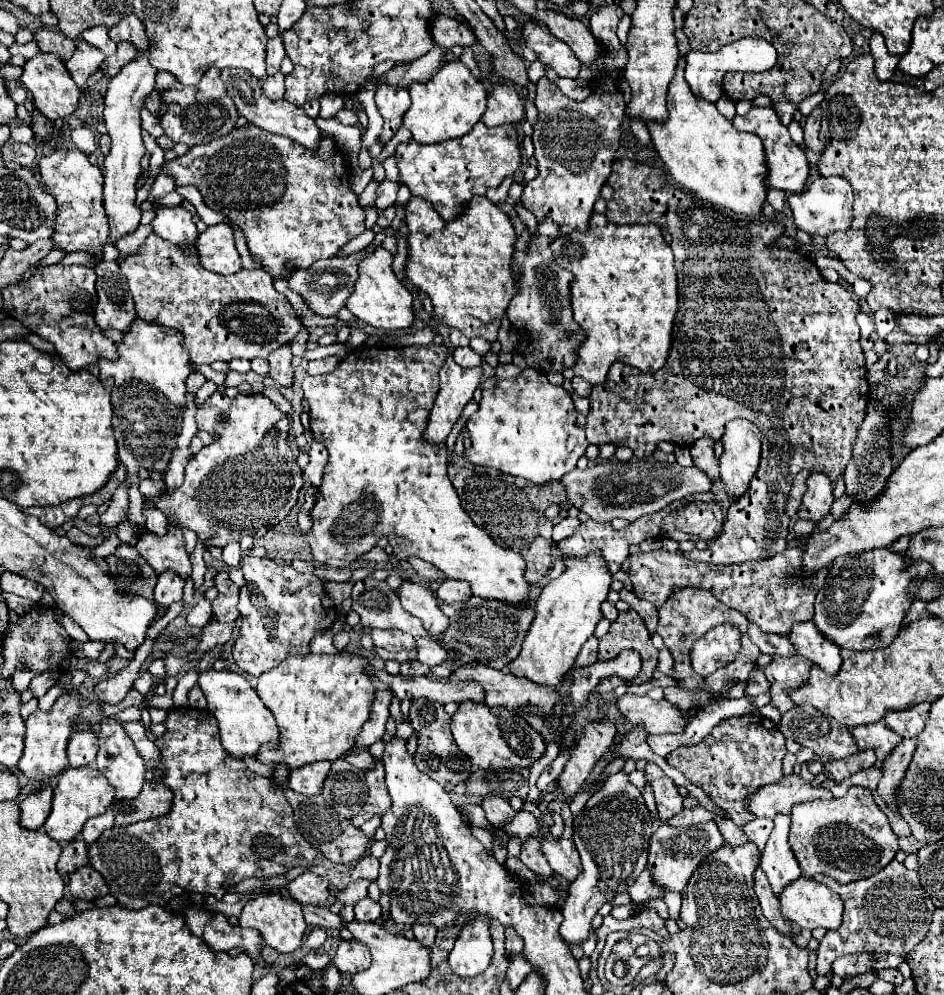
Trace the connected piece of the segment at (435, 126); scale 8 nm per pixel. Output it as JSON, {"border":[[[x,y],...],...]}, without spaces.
{"border":[[[458,59],[448,61],[428,83],[412,83],[408,91],[412,105],[404,115],[404,127],[418,143],[442,143],[448,139],[460,139],[472,131],[472,127],[486,111],[486,87]]]}

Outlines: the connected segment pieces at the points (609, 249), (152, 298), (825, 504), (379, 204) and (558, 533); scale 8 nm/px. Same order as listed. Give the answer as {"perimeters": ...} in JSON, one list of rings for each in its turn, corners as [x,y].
{"perimeters":[[[[594,213],[588,231],[562,235],[552,243],[552,249],[556,261],[574,273],[574,319],[588,335],[578,349],[574,373],[598,385],[606,379],[614,361],[622,361],[640,371],[662,369],[672,347],[678,283],[672,249],[662,239],[660,227],[654,223],[620,227],[612,225],[606,215]]],[[[150,233],[142,243],[138,253],[130,255],[124,263],[120,263],[122,273],[128,279],[128,287],[134,295],[138,317],[156,323],[162,327],[172,327],[182,333],[182,347],[188,351],[190,361],[194,365],[210,365],[212,361],[230,361],[234,357],[240,359],[256,359],[268,357],[278,347],[290,343],[294,335],[302,329],[302,323],[296,319],[292,305],[288,299],[278,293],[272,285],[272,277],[264,269],[242,269],[236,275],[214,275],[200,267],[200,261],[192,251],[184,251],[180,247],[172,247],[166,239],[160,239],[156,233]]],[[[812,473],[808,479],[808,491],[798,509],[798,517],[808,519],[818,525],[830,513],[830,507],[834,503],[832,489],[834,487],[832,487],[832,483],[828,483],[826,475]]],[[[384,179],[380,185],[378,185],[378,189],[376,189],[376,203],[374,203],[374,207],[376,209],[388,209],[388,207],[392,207],[394,203],[396,203],[396,193],[398,193],[398,183],[392,183],[392,181],[388,181],[388,179]]],[[[566,517],[562,519],[560,523],[554,525],[554,533],[552,533],[552,541],[560,541],[560,539],[566,539],[568,535],[572,535],[576,531],[576,527],[580,525],[580,519],[572,519],[572,517]]]]}

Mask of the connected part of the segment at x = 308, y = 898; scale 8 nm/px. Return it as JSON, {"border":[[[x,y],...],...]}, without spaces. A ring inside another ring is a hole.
{"border":[[[312,871],[302,873],[300,877],[292,879],[286,885],[288,893],[300,901],[300,903],[312,903],[312,905],[326,905],[328,897],[330,897],[330,889],[328,889],[328,877],[320,877],[314,875]]]}

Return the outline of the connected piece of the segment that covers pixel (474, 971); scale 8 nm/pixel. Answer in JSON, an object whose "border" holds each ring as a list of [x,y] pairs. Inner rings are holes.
{"border":[[[476,919],[476,923],[468,923],[468,927],[464,927],[464,931],[460,933],[460,939],[456,939],[454,945],[454,973],[460,977],[474,977],[486,971],[486,967],[490,965],[492,959],[492,939],[488,935],[488,923],[484,923],[484,919]]]}

